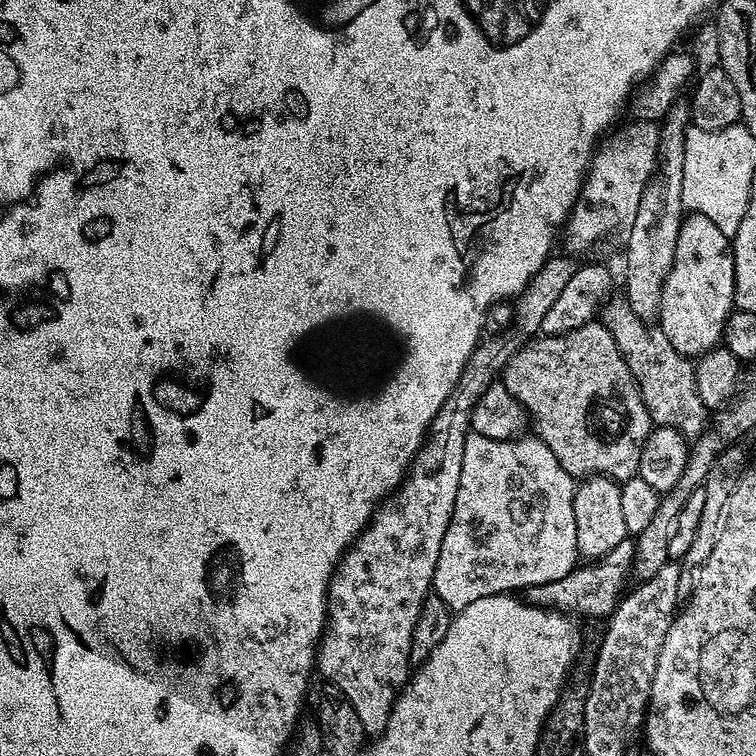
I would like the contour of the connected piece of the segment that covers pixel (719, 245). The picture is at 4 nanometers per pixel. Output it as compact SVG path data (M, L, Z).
M697 212L685 215L678 230L674 262L661 294L658 327L678 354L689 358L705 356L724 339L724 329L734 311L736 283L731 239Z

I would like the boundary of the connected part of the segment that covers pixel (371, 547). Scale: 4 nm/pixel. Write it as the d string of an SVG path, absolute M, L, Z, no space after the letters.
M563 254L549 257L527 287L515 301L512 322L496 332L485 331L480 338L474 354L466 362L450 398L442 402L442 410L428 427L424 444L416 452L400 487L381 503L363 532L340 558L328 583L328 618L326 634L321 636L318 645L318 672L328 679L327 683L339 690L354 706L358 719L362 721L365 733L375 738L383 734L392 717L396 697L410 680L410 661L412 658L412 635L414 622L422 614L422 602L426 602L432 592L434 570L438 566L438 550L442 550L442 538L446 538L446 526L454 514L454 498L458 498L458 478L462 478L462 453L466 450L466 438L472 423L472 411L478 398L486 392L486 386L497 383L508 360L541 331L542 319L548 309L562 293L570 281L578 264L573 257Z

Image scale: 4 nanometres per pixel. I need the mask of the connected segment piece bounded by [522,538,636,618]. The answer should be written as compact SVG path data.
M622 538L618 546L614 546L614 550L610 550L595 562L581 563L574 570L570 570L566 578L558 578L554 582L542 582L523 589L523 599L529 604L539 604L541 608L551 612L571 614L576 618L581 618L580 616L607 618L626 595L626 589L629 587L628 580L630 581L632 576L635 553L635 539Z

